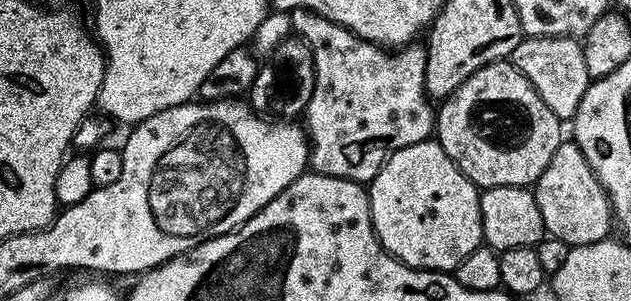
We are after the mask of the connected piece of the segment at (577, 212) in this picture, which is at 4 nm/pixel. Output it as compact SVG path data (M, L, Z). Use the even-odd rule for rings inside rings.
M574 141L561 142L550 157L550 165L534 184L538 209L542 209L545 232L560 239L569 247L581 247L609 238L614 227L612 205L604 186L598 181L596 170L586 161L582 149Z

